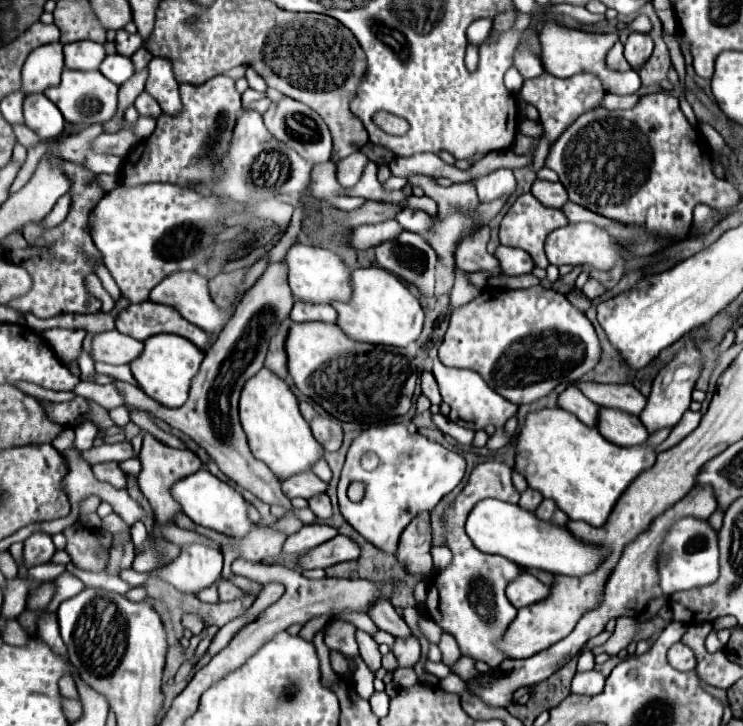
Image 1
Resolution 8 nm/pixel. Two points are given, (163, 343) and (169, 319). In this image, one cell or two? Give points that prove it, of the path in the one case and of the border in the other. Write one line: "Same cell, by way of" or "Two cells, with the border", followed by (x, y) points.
Two cells, with the border (143, 341), (158, 334), (175, 334), (182, 336), (183, 339), (195, 344), (195, 347), (205, 351)

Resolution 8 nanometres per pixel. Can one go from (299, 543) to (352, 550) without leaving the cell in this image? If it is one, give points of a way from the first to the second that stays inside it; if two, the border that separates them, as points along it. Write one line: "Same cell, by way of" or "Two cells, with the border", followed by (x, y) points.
Two cells, with the border (296, 558), (307, 554), (310, 550), (320, 546), (320, 544), (328, 543), (328, 540), (333, 540), (339, 533)

